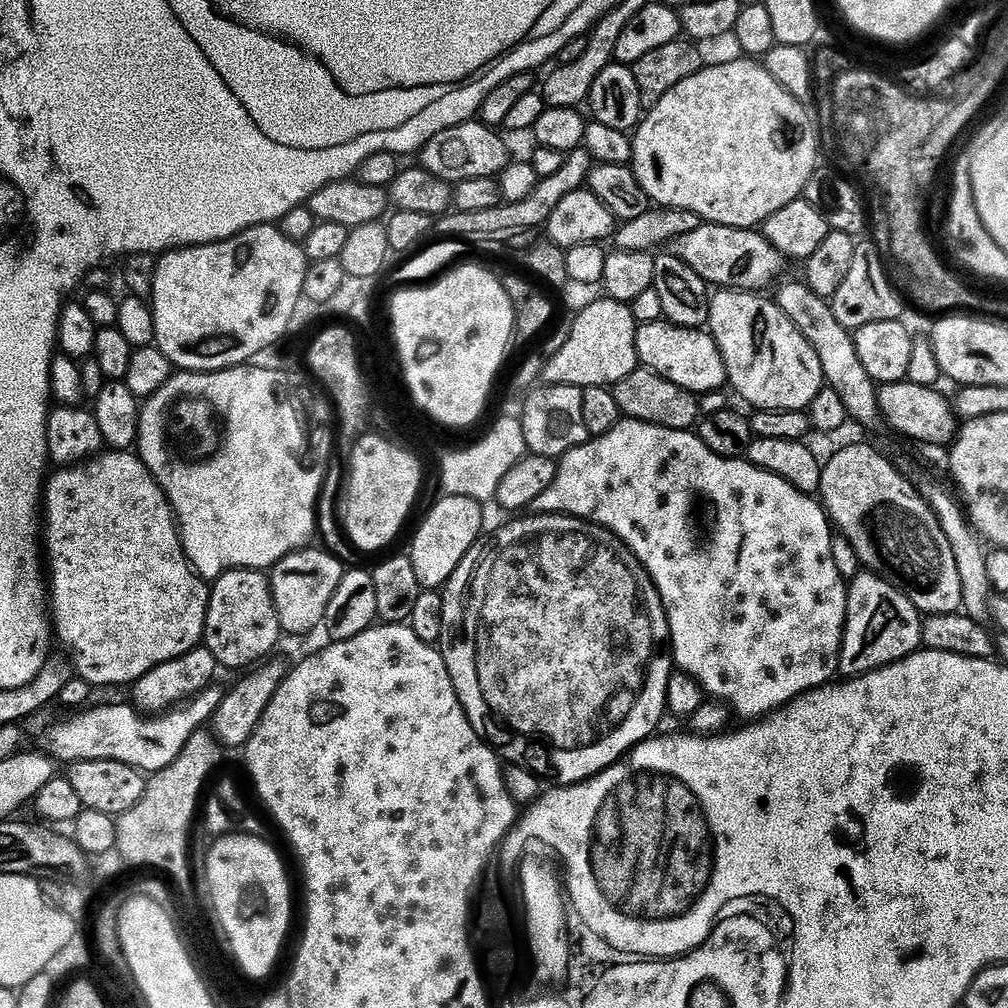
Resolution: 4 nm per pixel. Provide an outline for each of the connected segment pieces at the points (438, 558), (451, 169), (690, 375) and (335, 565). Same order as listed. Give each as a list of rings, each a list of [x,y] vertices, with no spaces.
[[[450,495],[443,499],[429,510],[428,517],[421,522],[410,549],[414,574],[418,574],[418,582],[424,590],[440,590],[447,585],[462,558],[466,558],[469,550],[481,539],[480,531],[484,528],[481,501]]]
[[[483,122],[459,124],[450,130],[442,130],[442,134],[434,134],[434,138],[430,138],[430,142],[426,142],[426,146],[420,149],[418,164],[453,186],[462,183],[466,178],[499,177],[510,163],[508,144],[503,138],[505,139],[499,131],[489,128]]]
[[[664,320],[641,324],[636,329],[636,358],[643,367],[662,374],[662,378],[674,382],[674,386],[682,386],[697,394],[719,392],[728,384],[728,371],[716,340],[707,331],[698,328],[680,328]]]
[[[312,547],[291,552],[270,569],[272,601],[278,614],[280,631],[287,635],[289,632],[292,636],[304,636],[323,625],[326,606],[330,606],[330,598],[334,598],[334,590],[338,590],[346,571],[338,557]]]

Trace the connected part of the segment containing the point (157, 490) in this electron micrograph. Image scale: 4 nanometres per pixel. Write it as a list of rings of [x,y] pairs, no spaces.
[[[108,450],[83,464],[65,468],[57,471],[57,473],[57,476],[54,477],[53,480],[51,477],[46,484],[46,556],[47,559],[48,556],[52,559],[52,572],[50,568],[50,616],[54,621],[55,635],[57,632],[57,634],[60,635],[61,642],[72,651],[70,660],[74,665],[75,675],[79,677],[79,679],[85,680],[86,683],[93,686],[99,686],[99,684],[125,684],[125,686],[131,686],[135,684],[137,680],[142,679],[150,670],[154,670],[158,666],[162,666],[174,658],[186,654],[190,649],[197,647],[197,645],[203,641],[204,627],[206,626],[206,614],[208,613],[209,585],[206,583],[204,577],[196,575],[192,565],[189,564],[188,555],[184,552],[184,541],[180,539],[178,521],[172,511],[172,505],[168,502],[168,496],[161,490],[160,483],[153,478],[151,470],[144,465],[144,461],[140,459],[139,455],[133,454],[128,450]]]

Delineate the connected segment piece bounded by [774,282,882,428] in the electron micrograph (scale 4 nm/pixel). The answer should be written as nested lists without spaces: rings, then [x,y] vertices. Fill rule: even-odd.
[[[803,282],[783,284],[779,285],[779,288],[781,287],[780,293],[775,293],[776,304],[784,311],[786,318],[790,318],[790,322],[802,334],[802,338],[806,338],[806,342],[810,342],[810,346],[814,346],[814,354],[818,354],[818,362],[822,362],[824,383],[838,393],[838,398],[842,398],[842,402],[846,405],[848,411],[849,421],[855,422],[857,420],[864,428],[872,428],[876,423],[879,425],[882,417],[878,406],[878,385],[875,380],[870,378],[870,374],[866,374],[866,369],[862,367],[862,362],[858,358],[858,350],[852,341],[853,333],[844,328],[842,322],[838,322],[838,318],[834,318],[831,303],[818,298],[818,294],[814,294],[814,290],[810,290],[807,284]]]

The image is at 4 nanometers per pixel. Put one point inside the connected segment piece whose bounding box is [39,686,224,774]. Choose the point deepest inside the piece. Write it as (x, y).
(117, 732)

